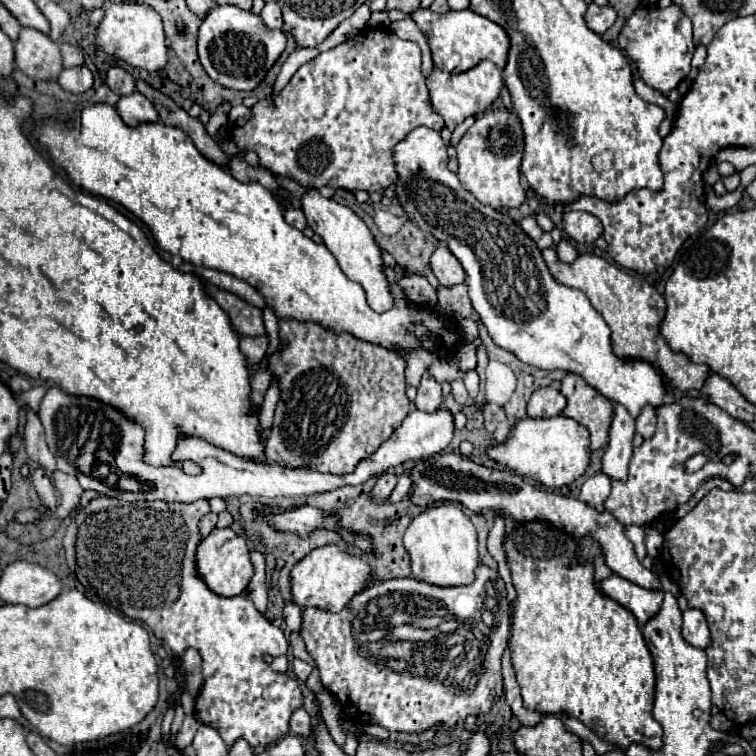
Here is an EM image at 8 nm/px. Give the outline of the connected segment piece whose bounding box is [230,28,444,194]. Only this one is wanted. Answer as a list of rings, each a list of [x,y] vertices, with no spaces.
[[[364,28],[358,36],[300,66],[284,90],[260,100],[252,108],[248,122],[244,126],[234,126],[230,136],[238,148],[254,150],[262,168],[276,176],[292,178],[308,190],[330,186],[348,192],[382,192],[396,182],[396,168],[392,162],[394,144],[418,126],[438,132],[444,128],[444,120],[428,104],[428,88],[420,66],[422,52],[416,42],[402,40],[392,30]]]

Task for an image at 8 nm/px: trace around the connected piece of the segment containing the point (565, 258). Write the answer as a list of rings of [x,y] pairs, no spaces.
[[[562,240],[562,242],[558,244],[558,258],[560,258],[562,262],[566,262],[566,264],[572,264],[572,262],[578,258],[578,252],[576,252],[576,248],[574,248],[568,240]]]

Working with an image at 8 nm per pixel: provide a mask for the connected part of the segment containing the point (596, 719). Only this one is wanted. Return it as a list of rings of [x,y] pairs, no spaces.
[[[542,522],[518,526],[508,524],[504,546],[518,594],[514,602],[510,648],[516,678],[522,688],[524,708],[538,710],[540,714],[576,718],[596,736],[622,750],[630,744],[642,744],[650,750],[658,750],[662,746],[662,726],[652,716],[656,674],[652,654],[642,638],[642,630],[634,614],[598,592],[590,564],[574,562],[574,548],[578,542],[572,536],[550,530]]]

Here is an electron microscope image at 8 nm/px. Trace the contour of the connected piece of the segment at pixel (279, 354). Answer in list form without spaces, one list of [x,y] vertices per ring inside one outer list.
[[[284,318],[280,320],[280,340],[286,342],[282,348],[278,348],[274,354],[268,354],[268,334],[262,334],[262,336],[240,336],[240,352],[246,356],[246,362],[252,370],[256,370],[262,362],[268,362],[268,370],[272,374],[272,378],[278,380],[278,390],[280,390],[280,400],[278,400],[278,406],[276,406],[276,412],[274,412],[274,424],[268,432],[268,440],[266,440],[266,446],[264,446],[264,456],[266,456],[266,462],[272,462],[272,464],[278,464],[282,468],[308,468],[308,470],[318,470],[318,472],[324,472],[324,474],[350,474],[350,470],[354,470],[354,466],[358,466],[358,462],[362,462],[362,458],[370,458],[370,454],[374,454],[374,450],[378,450],[378,446],[382,446],[382,442],[386,442],[394,430],[398,430],[398,426],[402,424],[402,420],[406,418],[408,414],[408,406],[410,406],[410,400],[406,396],[406,380],[404,380],[404,360],[402,356],[398,356],[396,352],[384,348],[384,346],[378,346],[378,344],[370,344],[370,342],[362,342],[358,338],[354,338],[352,334],[348,332],[342,332],[342,334],[336,334],[332,332],[330,328],[324,328],[316,322],[300,322],[296,318]]]

